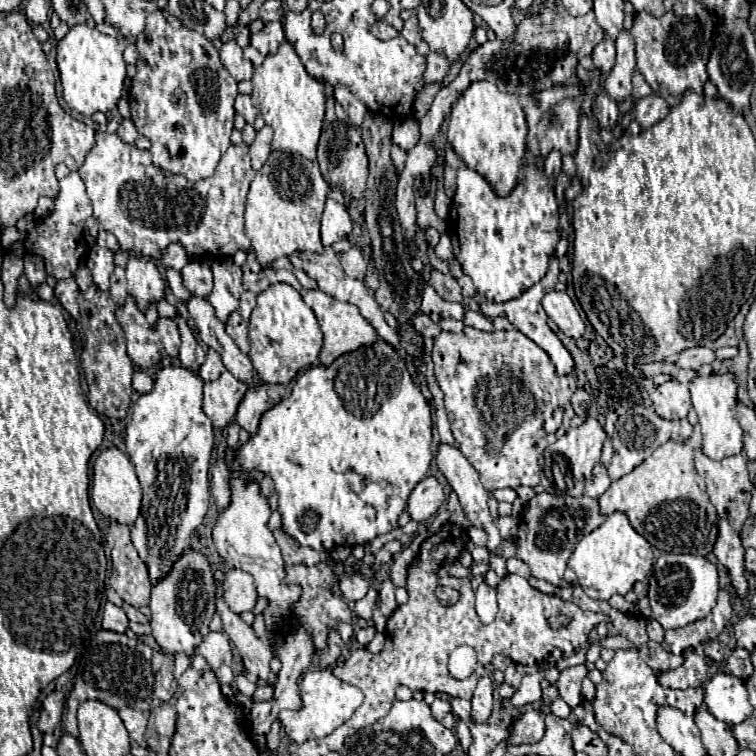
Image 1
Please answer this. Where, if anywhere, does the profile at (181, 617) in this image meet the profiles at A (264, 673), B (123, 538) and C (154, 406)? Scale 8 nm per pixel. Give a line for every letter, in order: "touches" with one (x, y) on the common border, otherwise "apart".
A: touches (215, 605)
B: touches (149, 594)
C: touches (171, 566)

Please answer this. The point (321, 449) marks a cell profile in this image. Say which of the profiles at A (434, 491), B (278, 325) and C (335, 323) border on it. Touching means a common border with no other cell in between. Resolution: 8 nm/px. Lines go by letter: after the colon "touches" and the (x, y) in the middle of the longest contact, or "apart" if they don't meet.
A: touches (414, 488)
B: touches (303, 370)
C: touches (349, 352)

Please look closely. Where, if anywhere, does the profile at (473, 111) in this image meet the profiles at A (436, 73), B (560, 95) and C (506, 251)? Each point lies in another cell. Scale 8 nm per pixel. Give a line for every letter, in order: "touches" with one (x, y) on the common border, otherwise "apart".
A: apart
B: touches (526, 124)
C: touches (490, 184)

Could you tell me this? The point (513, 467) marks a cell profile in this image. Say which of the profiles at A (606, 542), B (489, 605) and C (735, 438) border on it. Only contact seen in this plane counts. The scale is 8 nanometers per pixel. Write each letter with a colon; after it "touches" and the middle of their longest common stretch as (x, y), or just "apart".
A: apart
B: apart
C: apart

